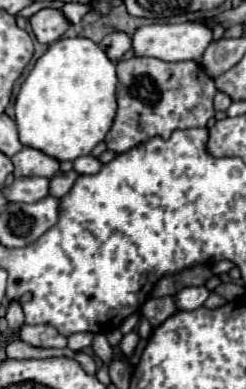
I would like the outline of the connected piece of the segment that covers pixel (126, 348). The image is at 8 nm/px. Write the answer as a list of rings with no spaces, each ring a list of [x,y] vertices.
[[[124,334],[119,345],[122,353],[129,357],[133,354],[138,342],[133,342],[137,337],[137,334]]]

